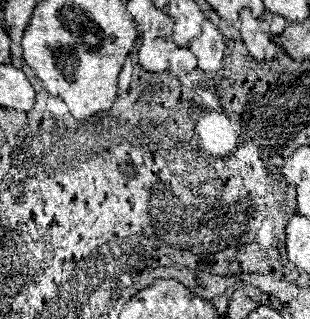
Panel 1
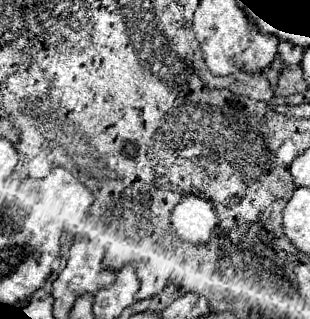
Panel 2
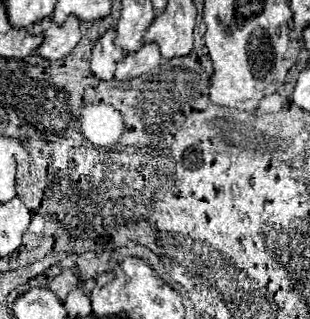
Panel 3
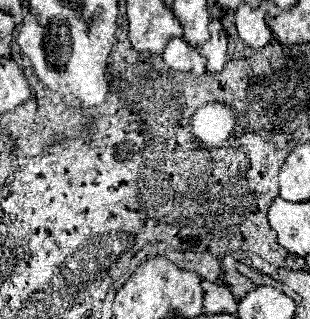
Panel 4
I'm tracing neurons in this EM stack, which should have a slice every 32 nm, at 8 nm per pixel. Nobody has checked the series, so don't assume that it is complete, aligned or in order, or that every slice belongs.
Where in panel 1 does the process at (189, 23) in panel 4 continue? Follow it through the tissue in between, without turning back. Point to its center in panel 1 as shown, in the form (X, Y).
(188, 19)

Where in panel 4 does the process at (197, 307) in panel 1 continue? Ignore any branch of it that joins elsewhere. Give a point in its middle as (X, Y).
(156, 292)

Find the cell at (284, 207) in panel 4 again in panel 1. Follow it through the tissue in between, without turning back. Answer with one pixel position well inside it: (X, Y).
(308, 239)

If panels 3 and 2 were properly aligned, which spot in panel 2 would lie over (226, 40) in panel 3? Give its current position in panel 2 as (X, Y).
(38, 243)

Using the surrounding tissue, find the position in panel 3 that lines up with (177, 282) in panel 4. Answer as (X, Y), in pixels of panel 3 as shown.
(115, 282)

